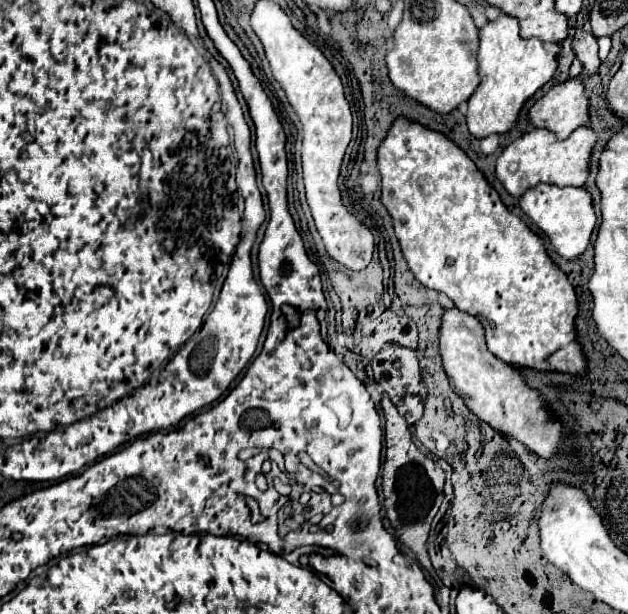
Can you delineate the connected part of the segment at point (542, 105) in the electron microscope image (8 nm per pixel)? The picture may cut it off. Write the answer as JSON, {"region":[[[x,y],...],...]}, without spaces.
{"region":[[[573,78],[553,86],[543,98],[539,98],[529,108],[527,120],[533,128],[545,128],[565,140],[589,118],[587,110],[589,98],[583,92],[583,82]]]}

